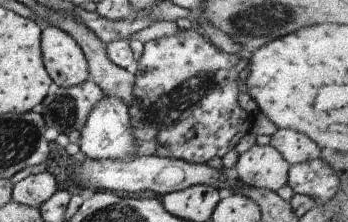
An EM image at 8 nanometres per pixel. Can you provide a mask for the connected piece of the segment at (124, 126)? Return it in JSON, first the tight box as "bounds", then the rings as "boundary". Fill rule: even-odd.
{"bounds":[80,95,140,162],"boundary":[[[104,95],[88,113],[84,127],[80,129],[80,155],[86,158],[110,158],[122,162],[131,162],[136,158],[140,141],[130,123],[129,106],[118,97]]]}

